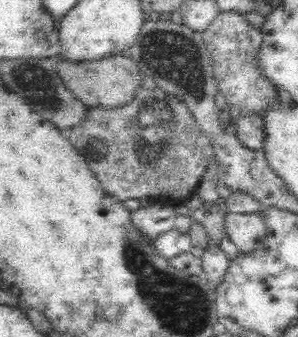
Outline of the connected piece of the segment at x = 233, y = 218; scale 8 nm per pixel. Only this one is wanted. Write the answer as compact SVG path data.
M258 212L253 214L227 213L225 223L229 236L239 252L251 252L259 248L264 237L264 222Z

